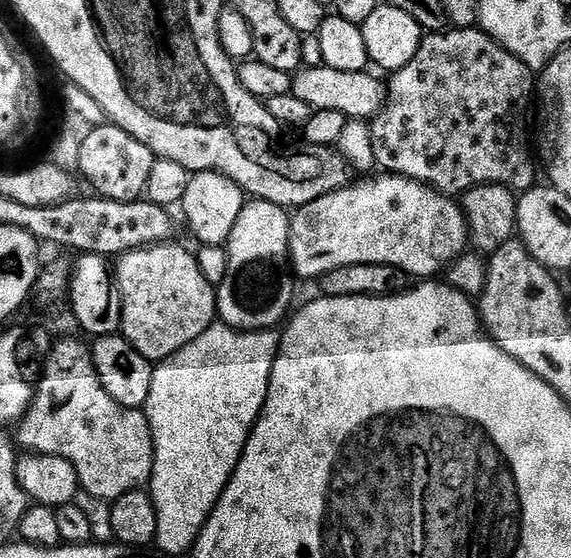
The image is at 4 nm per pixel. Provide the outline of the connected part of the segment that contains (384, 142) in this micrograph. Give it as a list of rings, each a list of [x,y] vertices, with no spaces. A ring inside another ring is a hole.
[[[453,28],[448,32],[430,33],[422,37],[419,52],[415,52],[415,60],[411,60],[411,64],[407,64],[402,70],[392,71],[390,78],[393,79],[387,82],[387,101],[381,113],[372,119],[371,129],[376,165],[382,171],[399,174],[403,178],[410,178],[425,186],[432,186],[433,189],[446,196],[464,196],[477,186],[486,184],[512,188],[517,192],[533,189],[538,178],[537,170],[533,167],[533,154],[529,151],[529,109],[533,106],[533,82],[529,77],[531,77],[529,67],[512,54],[508,54],[499,43],[494,42],[480,28]]]

